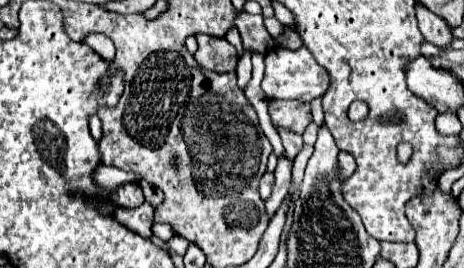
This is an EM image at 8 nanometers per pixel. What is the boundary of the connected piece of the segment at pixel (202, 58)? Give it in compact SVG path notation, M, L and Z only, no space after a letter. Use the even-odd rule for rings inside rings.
M198 34L198 50L194 54L196 62L212 72L234 72L238 62L236 48L226 38Z

